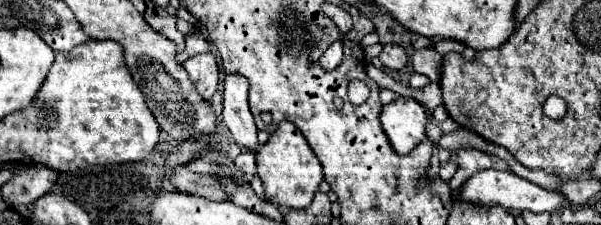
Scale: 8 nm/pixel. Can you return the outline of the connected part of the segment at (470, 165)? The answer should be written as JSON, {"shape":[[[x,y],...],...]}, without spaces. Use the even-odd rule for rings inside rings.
{"shape":[[[459,149],[457,151],[457,163],[459,163],[459,169],[457,169],[455,177],[449,181],[449,187],[453,191],[459,189],[463,179],[467,181],[477,171],[483,171],[483,169],[503,169],[503,171],[509,171],[507,161],[503,161],[503,159],[495,157],[495,155],[487,155],[483,151],[477,151],[477,149]]]}

